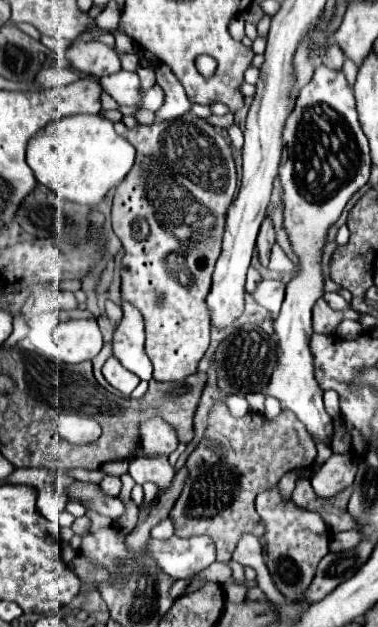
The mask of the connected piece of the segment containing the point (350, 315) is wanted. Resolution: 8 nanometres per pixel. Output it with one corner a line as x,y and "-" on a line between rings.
317,299
315,307
313,307
313,331
315,333
325,333
325,335
333,335
337,325
341,323
341,319
355,319
359,321
359,313
349,309
349,311
333,311
325,299

